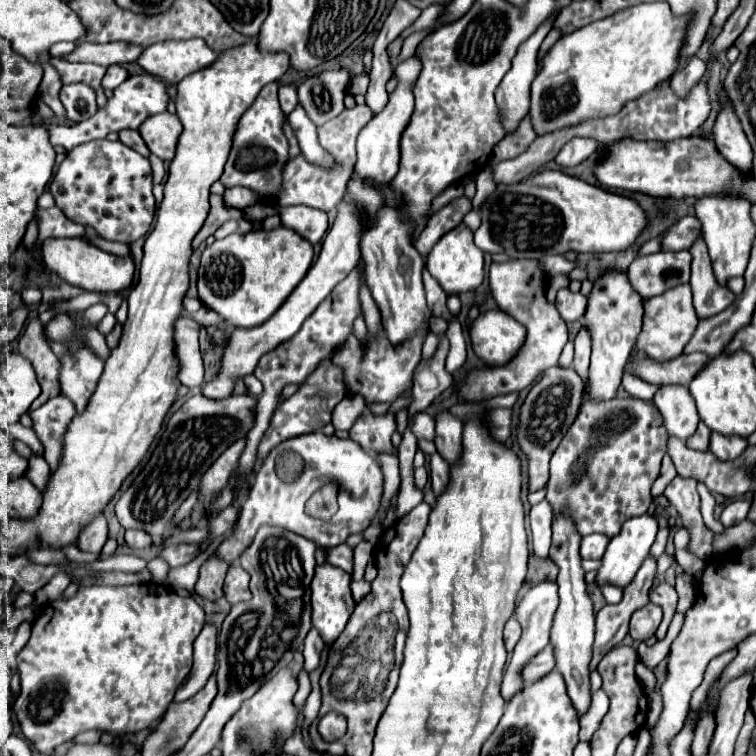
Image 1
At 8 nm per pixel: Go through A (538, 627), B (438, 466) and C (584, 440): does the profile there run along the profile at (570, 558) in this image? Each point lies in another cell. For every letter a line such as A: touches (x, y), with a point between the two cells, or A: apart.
A: touches (554, 612)
B: apart
C: touches (571, 520)

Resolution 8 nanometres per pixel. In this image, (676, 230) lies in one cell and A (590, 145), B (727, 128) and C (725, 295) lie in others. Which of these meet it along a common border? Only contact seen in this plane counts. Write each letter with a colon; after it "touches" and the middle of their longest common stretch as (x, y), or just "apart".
A: apart
B: apart
C: touches (694, 242)

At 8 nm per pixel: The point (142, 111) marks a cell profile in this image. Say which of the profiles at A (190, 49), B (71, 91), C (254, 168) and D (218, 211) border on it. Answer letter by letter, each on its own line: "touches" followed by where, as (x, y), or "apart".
A: touches (156, 77)
B: touches (88, 118)
C: apart
D: apart

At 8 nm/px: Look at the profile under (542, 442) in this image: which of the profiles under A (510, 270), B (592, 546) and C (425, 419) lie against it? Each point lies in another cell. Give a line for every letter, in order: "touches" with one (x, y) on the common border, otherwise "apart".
A: touches (546, 369)
B: apart
C: apart

